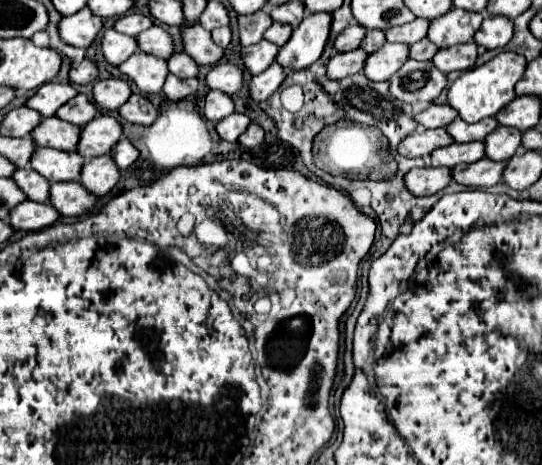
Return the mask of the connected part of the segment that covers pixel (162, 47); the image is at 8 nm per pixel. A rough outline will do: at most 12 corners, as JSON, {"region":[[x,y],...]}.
{"region":[[158,25],[136,35],[140,51],[168,59],[170,35]]}

